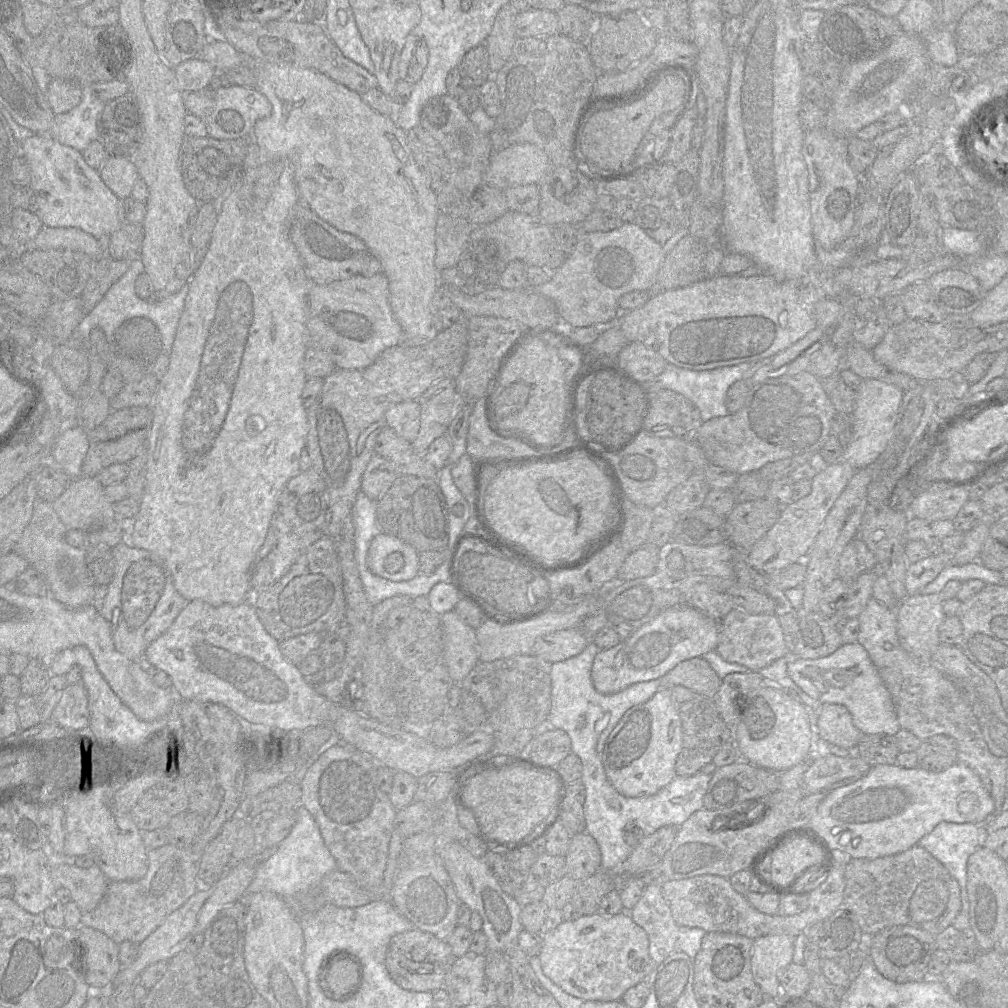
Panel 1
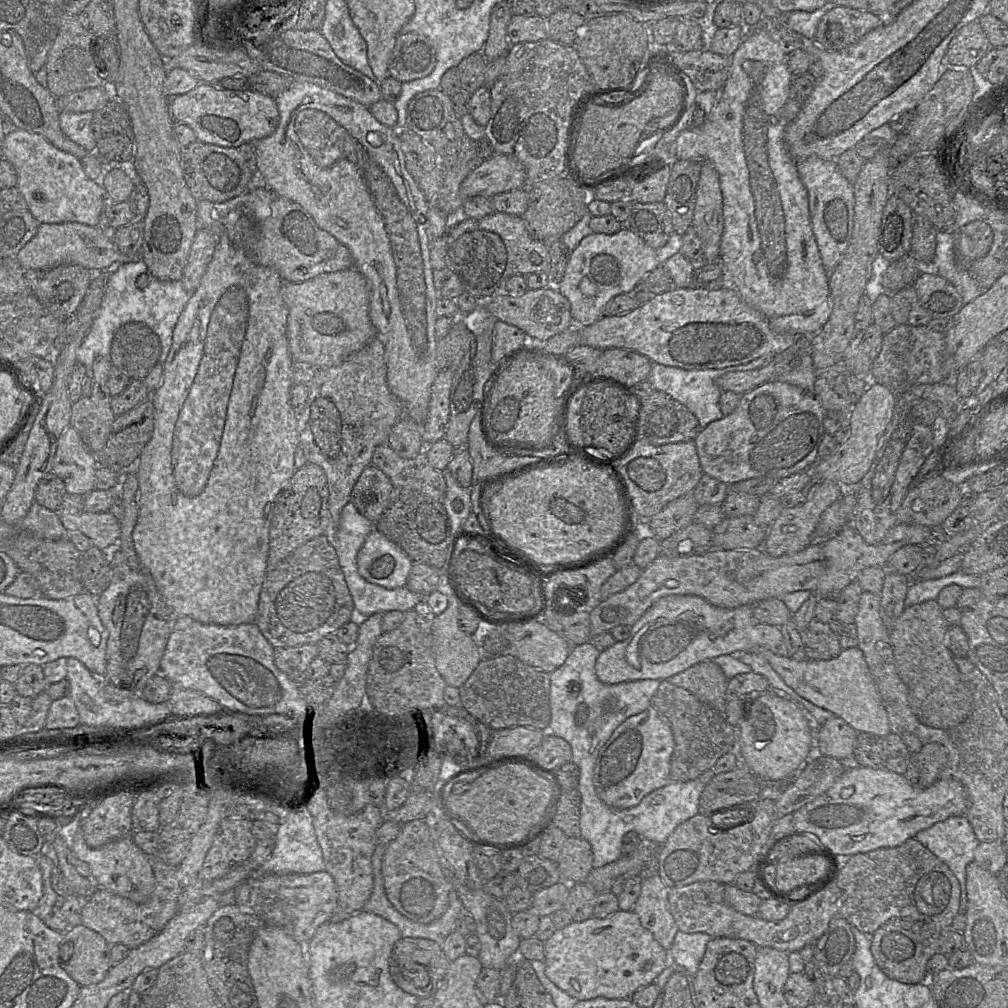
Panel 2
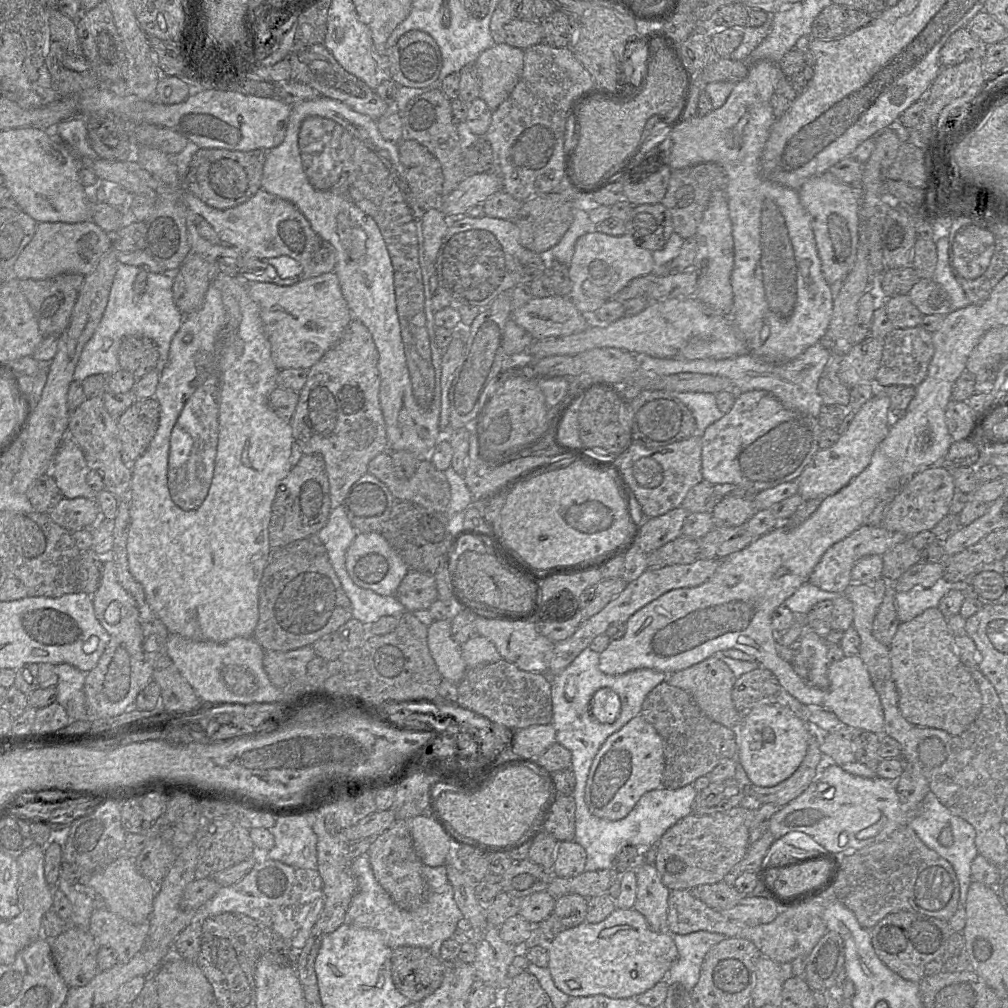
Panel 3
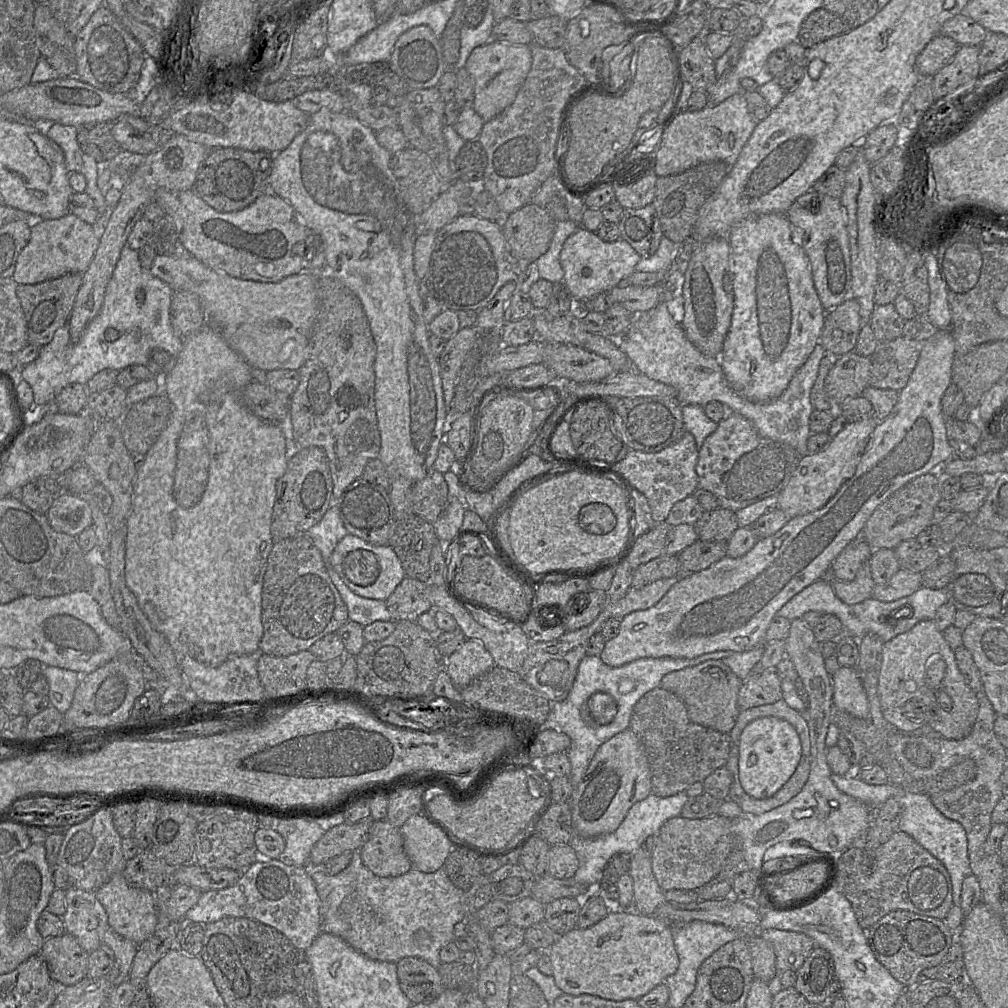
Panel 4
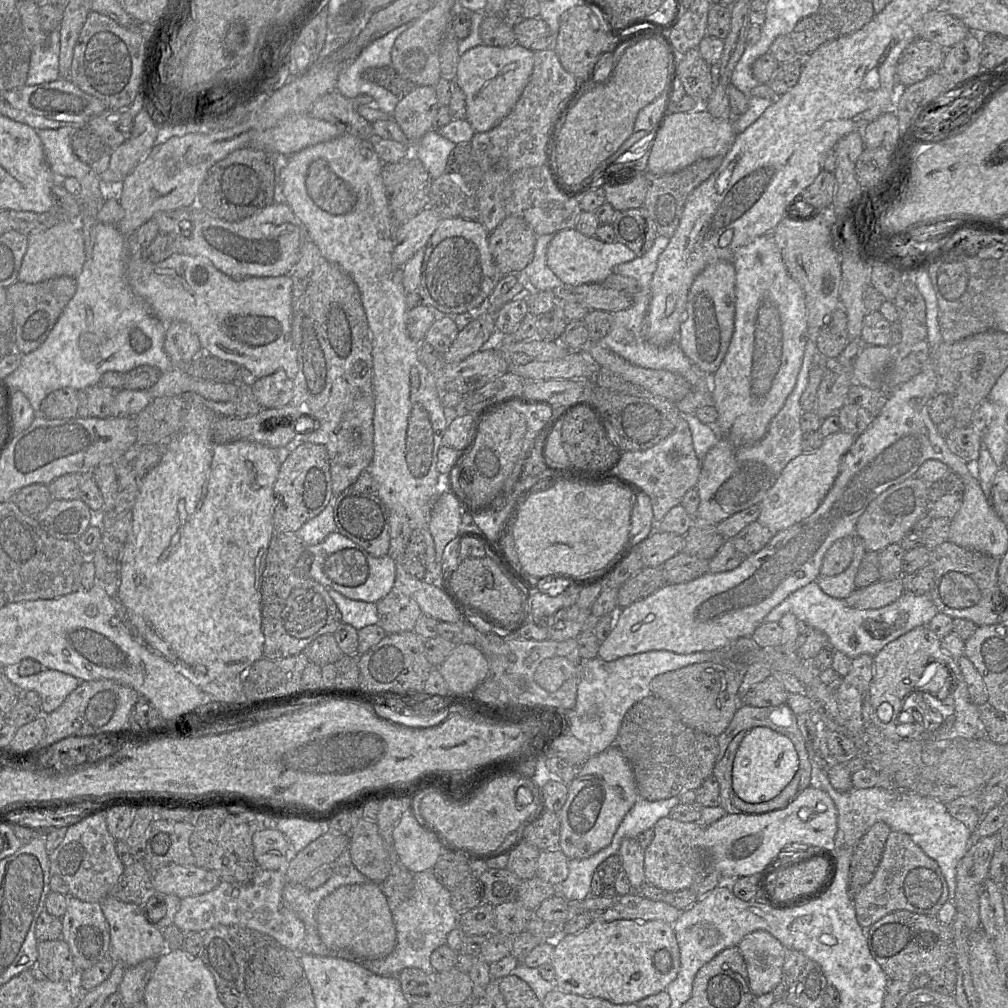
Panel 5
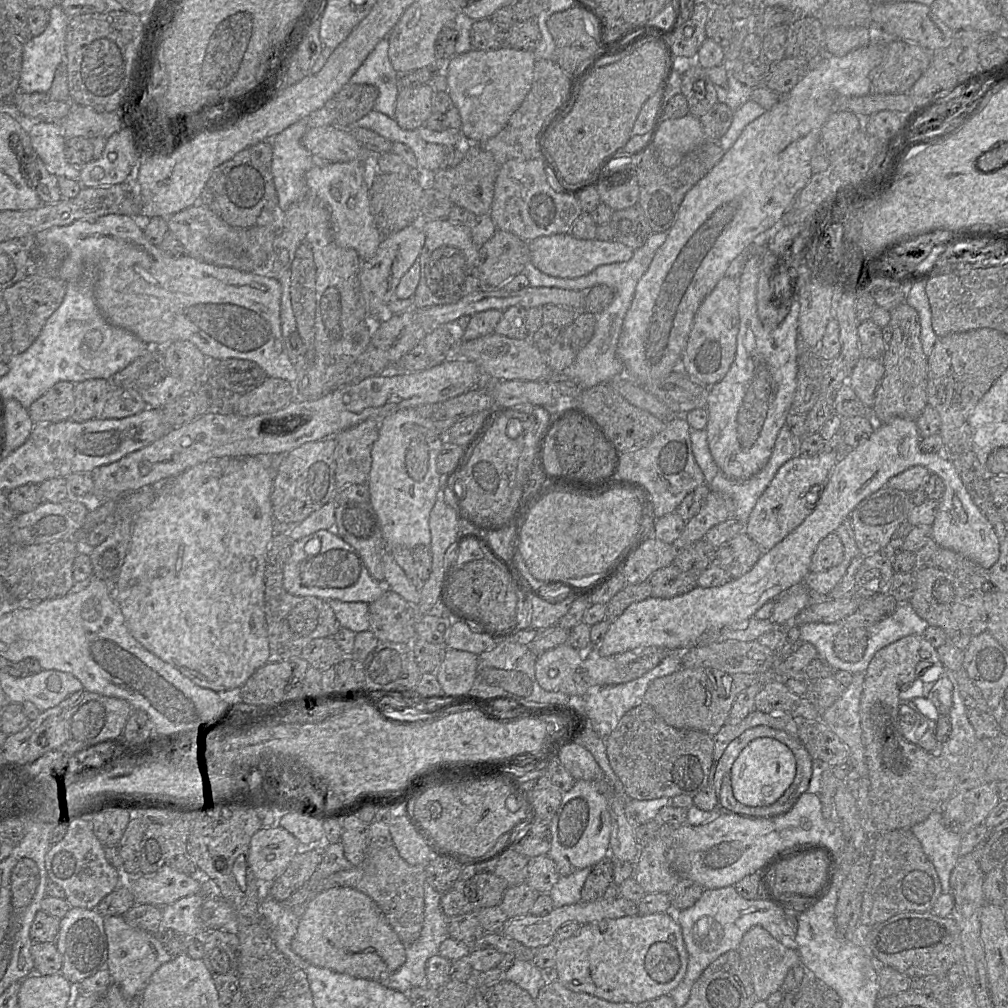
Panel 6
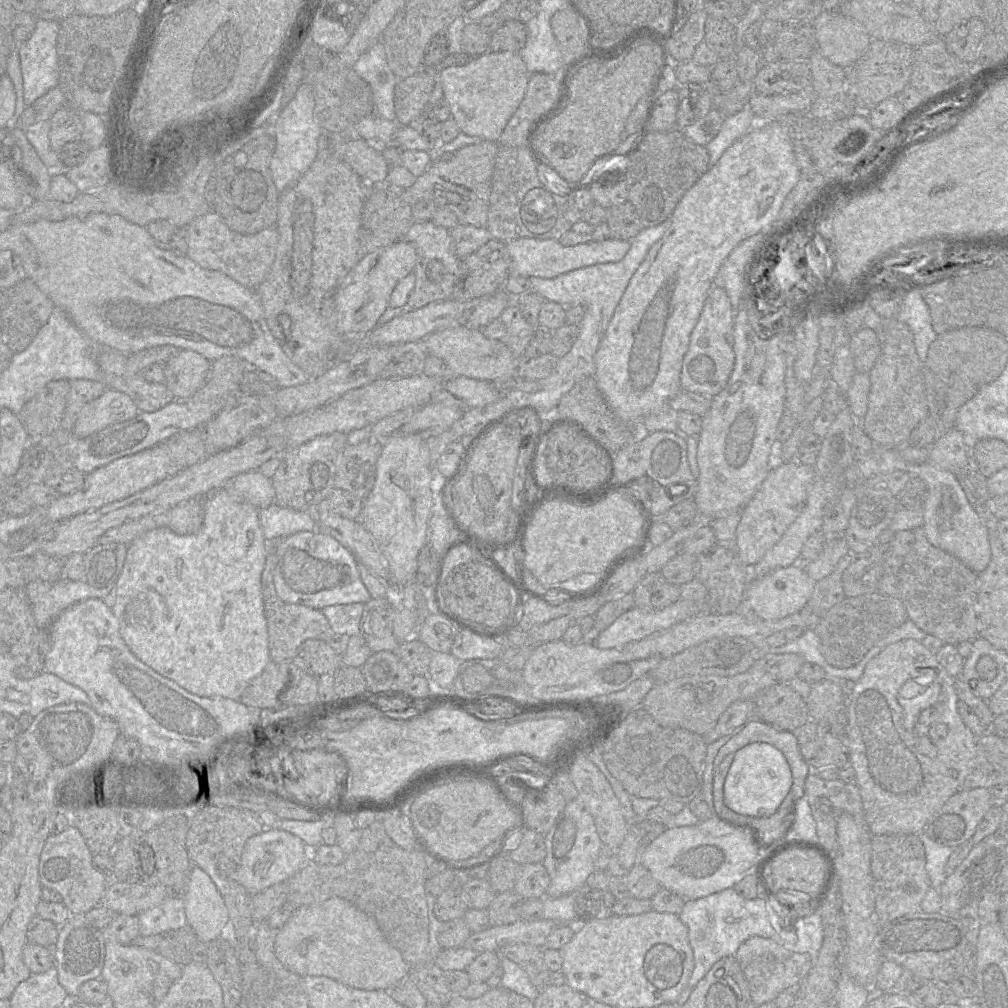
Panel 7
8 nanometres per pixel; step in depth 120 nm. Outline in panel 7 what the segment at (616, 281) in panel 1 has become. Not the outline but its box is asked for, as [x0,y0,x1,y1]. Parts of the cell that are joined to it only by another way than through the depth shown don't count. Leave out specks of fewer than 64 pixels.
[506,238,631,278]

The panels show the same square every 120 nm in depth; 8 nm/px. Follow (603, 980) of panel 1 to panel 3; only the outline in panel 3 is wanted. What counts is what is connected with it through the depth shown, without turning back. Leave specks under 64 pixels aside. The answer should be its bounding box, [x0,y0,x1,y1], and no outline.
[546,908,678,999]

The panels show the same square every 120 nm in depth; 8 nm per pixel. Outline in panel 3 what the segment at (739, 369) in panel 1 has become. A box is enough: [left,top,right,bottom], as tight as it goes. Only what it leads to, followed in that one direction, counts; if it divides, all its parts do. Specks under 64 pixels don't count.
[674,392,724,436]

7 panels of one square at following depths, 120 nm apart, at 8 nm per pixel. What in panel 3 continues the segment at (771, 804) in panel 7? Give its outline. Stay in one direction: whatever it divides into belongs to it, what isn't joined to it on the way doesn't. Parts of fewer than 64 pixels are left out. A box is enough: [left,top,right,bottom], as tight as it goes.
[736,703,808,787]

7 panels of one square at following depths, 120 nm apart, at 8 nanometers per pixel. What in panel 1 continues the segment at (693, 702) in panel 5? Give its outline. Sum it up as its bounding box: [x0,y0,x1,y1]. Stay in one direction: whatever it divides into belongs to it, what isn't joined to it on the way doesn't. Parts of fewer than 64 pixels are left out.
[660,657,722,699]

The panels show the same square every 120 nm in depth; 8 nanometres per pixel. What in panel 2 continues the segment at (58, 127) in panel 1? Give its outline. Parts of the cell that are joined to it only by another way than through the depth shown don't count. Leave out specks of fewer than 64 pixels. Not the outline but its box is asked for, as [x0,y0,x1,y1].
[59,112,96,153]

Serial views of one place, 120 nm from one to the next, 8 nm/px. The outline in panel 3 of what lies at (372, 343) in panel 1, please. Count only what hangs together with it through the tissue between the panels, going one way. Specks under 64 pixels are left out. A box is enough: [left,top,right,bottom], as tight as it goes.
[247,271,352,370]

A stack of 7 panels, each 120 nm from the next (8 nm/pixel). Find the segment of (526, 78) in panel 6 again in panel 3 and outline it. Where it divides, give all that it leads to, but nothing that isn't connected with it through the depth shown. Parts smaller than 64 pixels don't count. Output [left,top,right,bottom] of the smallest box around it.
[474,43,524,111]

